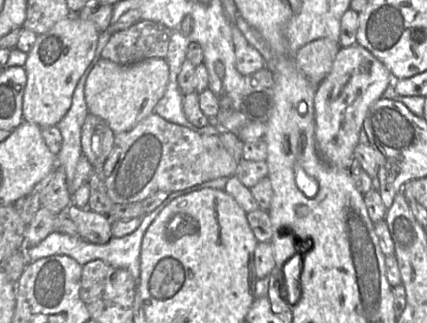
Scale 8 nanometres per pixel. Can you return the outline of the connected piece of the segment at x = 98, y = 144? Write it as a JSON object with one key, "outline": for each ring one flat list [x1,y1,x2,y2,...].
{"outline":[[90,113,87,114,81,133,82,153,93,168,104,166,114,144,114,133,107,123]]}

